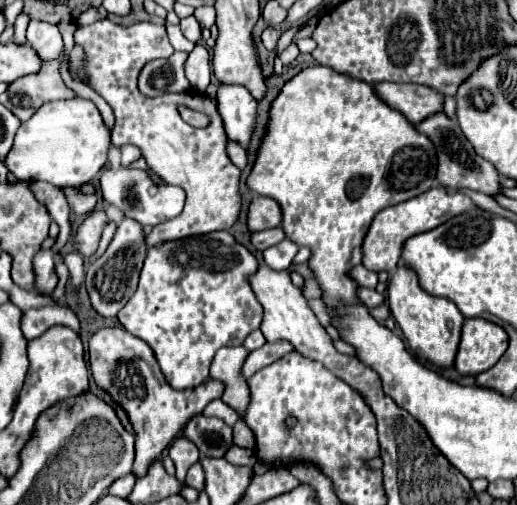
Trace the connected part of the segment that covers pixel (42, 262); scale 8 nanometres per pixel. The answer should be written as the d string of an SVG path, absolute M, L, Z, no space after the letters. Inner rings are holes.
M46 249L46 251L38 251L34 257L34 273L36 273L36 289L38 293L52 293L52 289L58 283L56 271L54 271L54 255L58 253L58 249Z

